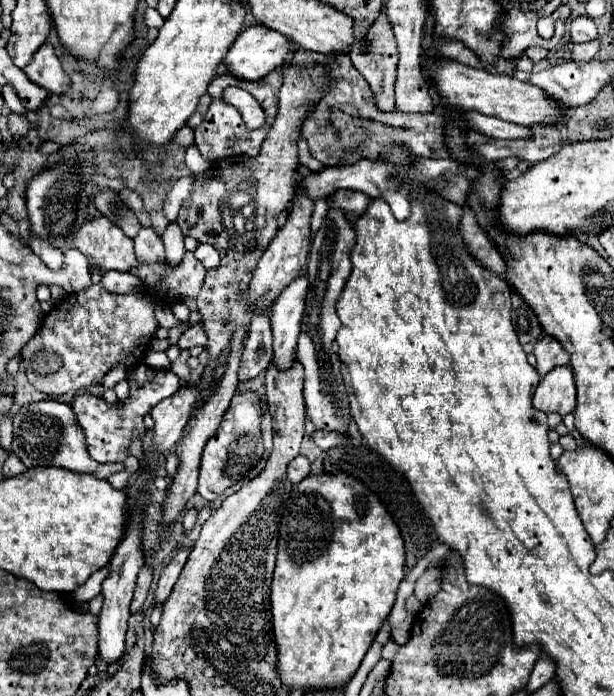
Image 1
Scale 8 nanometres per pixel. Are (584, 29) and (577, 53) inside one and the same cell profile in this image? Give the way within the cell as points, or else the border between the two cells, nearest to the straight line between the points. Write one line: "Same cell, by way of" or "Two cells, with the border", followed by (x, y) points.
Two cells, with the border (572, 44), (592, 42), (593, 40), (598, 39)

